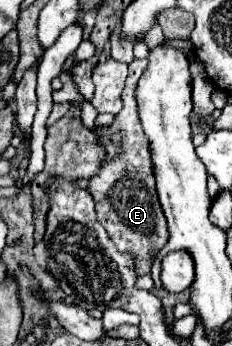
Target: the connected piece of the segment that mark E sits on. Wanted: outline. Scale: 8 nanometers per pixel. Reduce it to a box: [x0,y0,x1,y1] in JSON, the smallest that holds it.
[89,58,169,274]

